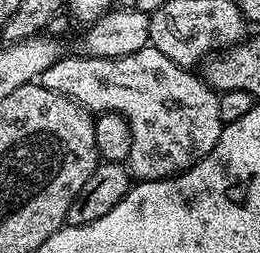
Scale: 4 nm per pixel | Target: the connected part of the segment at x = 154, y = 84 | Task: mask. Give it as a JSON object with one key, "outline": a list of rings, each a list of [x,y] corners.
{"outline":[[[144,46],[131,56],[118,58],[90,58],[84,52],[62,56],[41,74],[40,85],[59,92],[90,112],[115,112],[129,122],[131,128],[131,152],[127,169],[134,179],[142,182],[154,182],[160,178],[172,178],[182,170],[189,170],[199,160],[203,160],[215,148],[221,135],[222,121],[219,116],[219,94],[205,83],[204,77],[193,75],[192,69],[167,60],[163,52],[154,46]]]}

